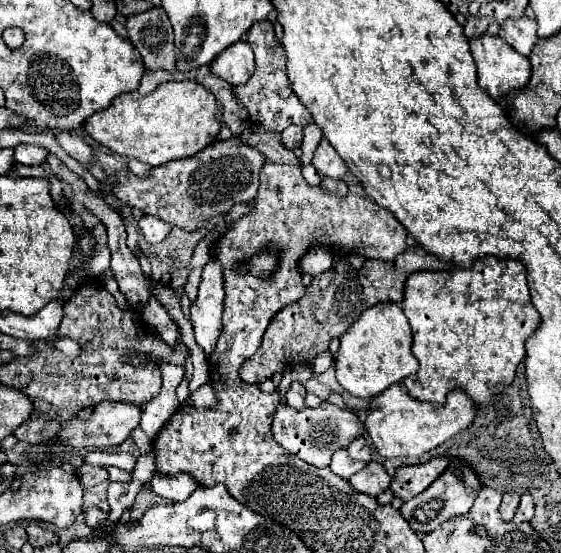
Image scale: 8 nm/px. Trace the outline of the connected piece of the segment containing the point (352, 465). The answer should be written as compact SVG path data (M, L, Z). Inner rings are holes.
M340 448L340 450L338 450L338 452L334 452L334 456L332 456L332 464L330 464L330 470L332 470L336 476L340 476L340 478L348 480L352 474L360 472L364 466L366 466L366 462L358 462L358 460L352 460L352 458L348 456L346 448Z

